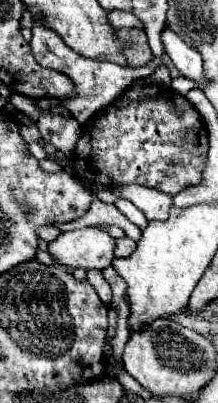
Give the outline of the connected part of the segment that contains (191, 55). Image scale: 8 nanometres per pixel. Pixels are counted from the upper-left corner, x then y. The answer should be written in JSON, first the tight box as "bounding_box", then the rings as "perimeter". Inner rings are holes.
{"bounding_box":[162,27,202,87],"perimeter":[[[168,27],[162,31],[162,43],[164,43],[164,51],[168,53],[168,57],[176,65],[176,69],[182,75],[194,79],[196,81],[196,87],[200,87],[200,83],[202,83],[202,57],[200,57],[200,53],[196,49],[188,47]]]}

